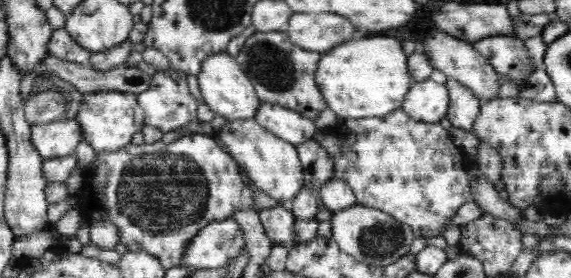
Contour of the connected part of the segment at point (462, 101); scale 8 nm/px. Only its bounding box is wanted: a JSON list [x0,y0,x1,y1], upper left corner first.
[446,78,481,131]

